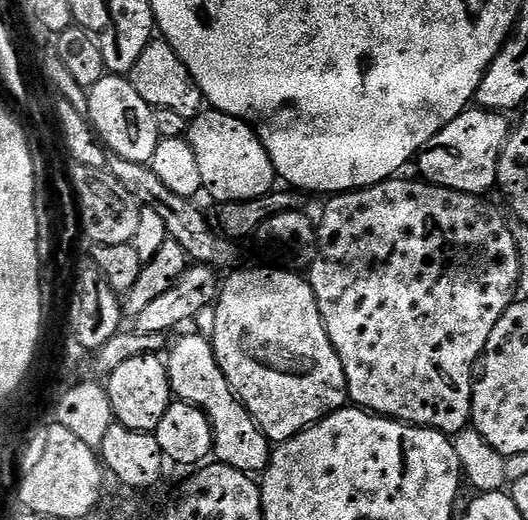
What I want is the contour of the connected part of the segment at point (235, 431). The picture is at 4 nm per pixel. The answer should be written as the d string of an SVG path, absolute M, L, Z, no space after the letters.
M191 333L183 337L166 354L165 364L171 380L172 394L178 400L197 407L211 424L215 436L213 457L218 464L228 465L242 473L261 475L271 461L272 442L259 430L259 424L252 419L251 412L232 391L215 358L215 348L206 336Z

